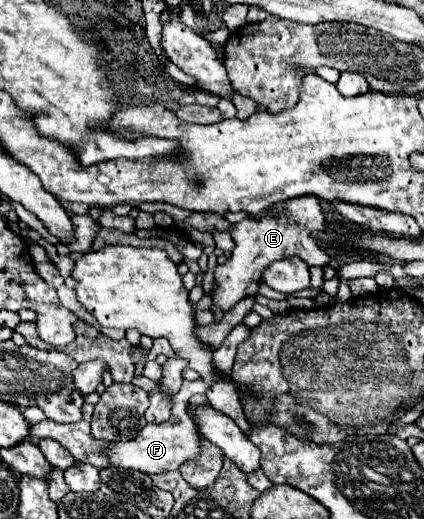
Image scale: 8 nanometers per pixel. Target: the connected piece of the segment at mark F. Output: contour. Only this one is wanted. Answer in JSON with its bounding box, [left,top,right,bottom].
[103,380,209,474]

